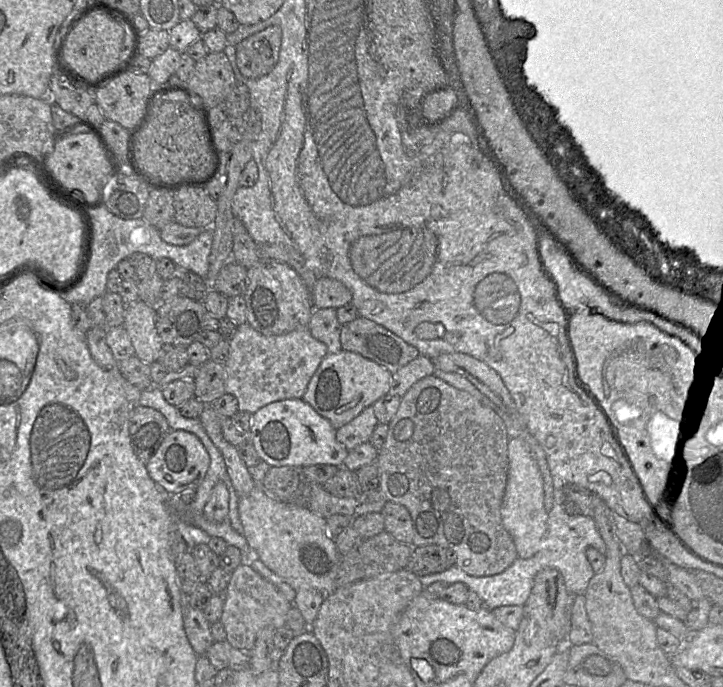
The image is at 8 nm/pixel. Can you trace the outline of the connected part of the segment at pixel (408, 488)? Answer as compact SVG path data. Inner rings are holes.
M429 375L416 381L401 397L400 405L388 423L388 433L382 447L378 451L376 464L379 470L379 489L387 501L393 501L406 507L411 515L414 538L413 547L430 544L452 549L457 556L457 566L475 577L491 576L502 573L518 557L516 545L506 530L501 518L501 505L508 478L508 435L502 418L491 408L482 405L469 393L459 390L435 375Z

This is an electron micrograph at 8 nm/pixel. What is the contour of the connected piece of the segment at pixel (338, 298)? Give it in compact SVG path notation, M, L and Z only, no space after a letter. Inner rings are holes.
M318 277L310 290L314 308L339 308L351 303L350 290L340 281L329 277Z

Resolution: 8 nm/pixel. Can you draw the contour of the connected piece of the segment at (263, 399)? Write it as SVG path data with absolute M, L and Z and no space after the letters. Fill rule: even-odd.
M245 322L238 326L236 334L229 344L229 357L224 364L226 371L225 392L236 397L239 411L250 414L278 400L302 398L309 380L323 357L328 353L326 345L312 337L308 326L281 335L264 335Z

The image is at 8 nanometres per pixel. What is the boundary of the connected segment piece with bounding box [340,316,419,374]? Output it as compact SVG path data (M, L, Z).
M361 316L341 326L340 343L343 350L360 354L385 367L391 374L419 356L414 346Z

